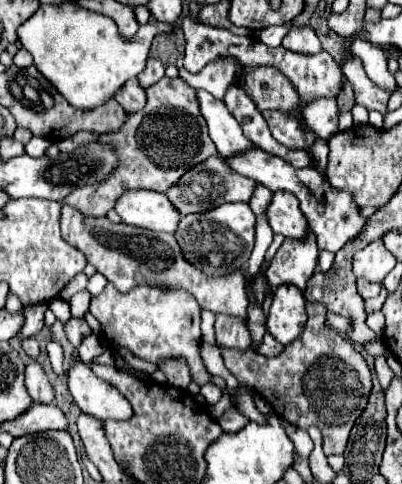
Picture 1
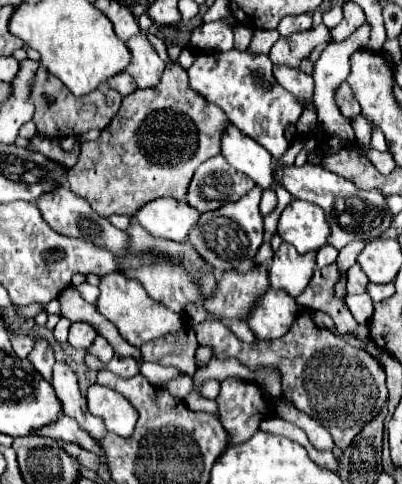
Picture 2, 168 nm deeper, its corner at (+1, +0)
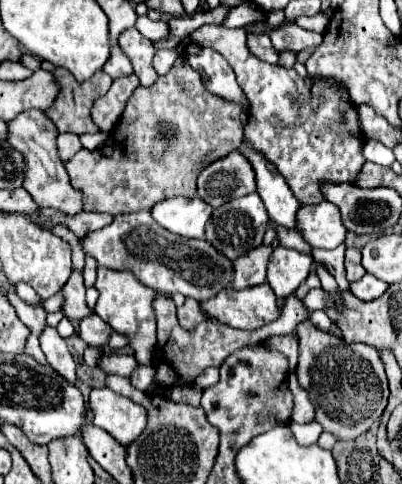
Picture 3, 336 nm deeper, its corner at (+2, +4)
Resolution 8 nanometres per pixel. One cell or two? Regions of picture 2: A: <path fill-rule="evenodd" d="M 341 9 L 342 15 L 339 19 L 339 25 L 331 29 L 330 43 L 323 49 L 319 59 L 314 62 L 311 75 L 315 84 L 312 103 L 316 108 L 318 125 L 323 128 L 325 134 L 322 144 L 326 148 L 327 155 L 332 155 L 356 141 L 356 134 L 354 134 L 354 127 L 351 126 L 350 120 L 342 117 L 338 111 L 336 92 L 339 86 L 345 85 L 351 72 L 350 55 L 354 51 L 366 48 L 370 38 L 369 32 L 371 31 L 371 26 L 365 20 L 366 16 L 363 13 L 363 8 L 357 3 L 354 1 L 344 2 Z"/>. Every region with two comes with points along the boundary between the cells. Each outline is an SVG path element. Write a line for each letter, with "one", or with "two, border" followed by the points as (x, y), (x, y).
A: two, border (365, 22), (344, 39), (330, 42)

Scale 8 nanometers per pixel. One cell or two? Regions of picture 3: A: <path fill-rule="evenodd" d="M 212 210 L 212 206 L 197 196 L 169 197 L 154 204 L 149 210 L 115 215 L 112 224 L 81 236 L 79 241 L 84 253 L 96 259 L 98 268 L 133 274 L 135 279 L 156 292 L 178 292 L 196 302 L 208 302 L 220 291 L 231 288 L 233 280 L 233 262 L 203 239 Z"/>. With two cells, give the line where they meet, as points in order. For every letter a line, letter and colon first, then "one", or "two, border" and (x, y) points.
A: two, border (149, 210), (149, 214), (161, 226), (174, 234), (202, 238)

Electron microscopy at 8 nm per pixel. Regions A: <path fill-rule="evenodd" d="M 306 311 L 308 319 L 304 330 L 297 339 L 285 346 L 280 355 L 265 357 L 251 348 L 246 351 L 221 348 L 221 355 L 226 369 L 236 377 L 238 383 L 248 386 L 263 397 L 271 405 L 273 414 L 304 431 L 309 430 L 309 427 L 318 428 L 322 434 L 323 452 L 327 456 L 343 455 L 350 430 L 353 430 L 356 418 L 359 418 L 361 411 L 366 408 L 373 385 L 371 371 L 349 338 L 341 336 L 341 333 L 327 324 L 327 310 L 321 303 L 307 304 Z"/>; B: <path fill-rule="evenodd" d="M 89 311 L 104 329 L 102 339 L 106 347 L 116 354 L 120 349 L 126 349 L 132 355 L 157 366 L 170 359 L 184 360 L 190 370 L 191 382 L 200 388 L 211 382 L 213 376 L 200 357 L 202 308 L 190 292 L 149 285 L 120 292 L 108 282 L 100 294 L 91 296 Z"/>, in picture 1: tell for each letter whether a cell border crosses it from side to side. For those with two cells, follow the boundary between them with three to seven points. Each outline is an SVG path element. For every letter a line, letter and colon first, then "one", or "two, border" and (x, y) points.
A: one
B: one

